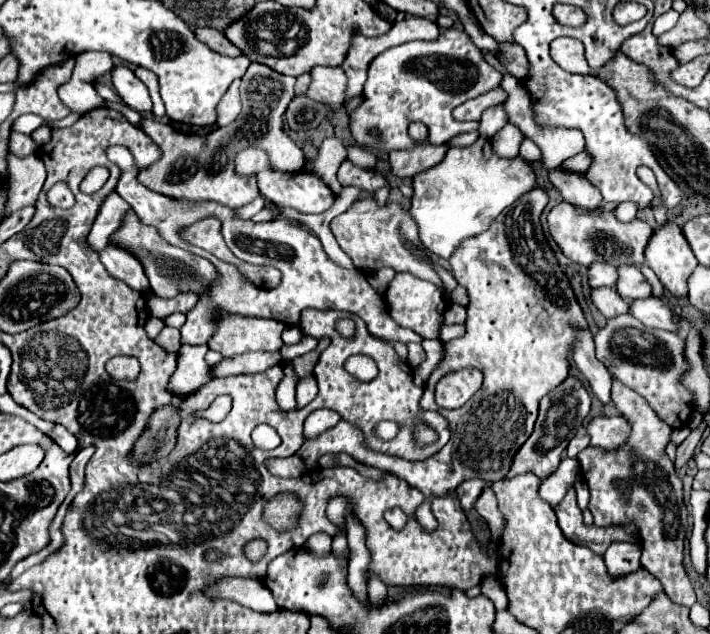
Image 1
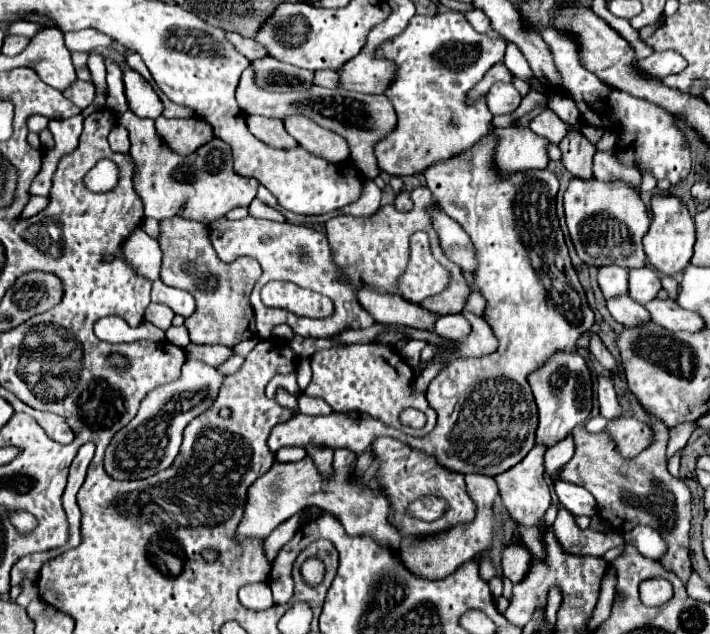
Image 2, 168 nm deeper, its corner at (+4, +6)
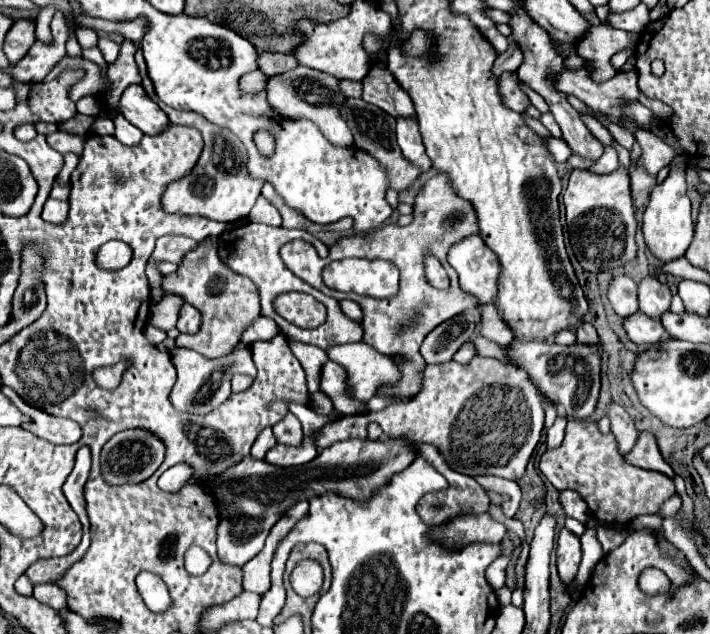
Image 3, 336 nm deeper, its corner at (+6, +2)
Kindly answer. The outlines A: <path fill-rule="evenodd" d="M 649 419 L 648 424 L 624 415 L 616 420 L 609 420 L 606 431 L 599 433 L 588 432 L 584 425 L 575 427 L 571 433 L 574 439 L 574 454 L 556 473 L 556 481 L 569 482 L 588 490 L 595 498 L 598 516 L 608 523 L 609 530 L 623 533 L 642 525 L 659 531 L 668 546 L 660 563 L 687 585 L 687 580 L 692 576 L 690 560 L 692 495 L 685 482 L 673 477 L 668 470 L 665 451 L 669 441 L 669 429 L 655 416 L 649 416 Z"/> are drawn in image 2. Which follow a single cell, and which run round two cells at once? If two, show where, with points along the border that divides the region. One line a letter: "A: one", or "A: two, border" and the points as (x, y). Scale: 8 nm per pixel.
A: two, border (649, 424), (652, 439), (646, 448), (633, 457), (625, 457), (620, 453), (606, 431)

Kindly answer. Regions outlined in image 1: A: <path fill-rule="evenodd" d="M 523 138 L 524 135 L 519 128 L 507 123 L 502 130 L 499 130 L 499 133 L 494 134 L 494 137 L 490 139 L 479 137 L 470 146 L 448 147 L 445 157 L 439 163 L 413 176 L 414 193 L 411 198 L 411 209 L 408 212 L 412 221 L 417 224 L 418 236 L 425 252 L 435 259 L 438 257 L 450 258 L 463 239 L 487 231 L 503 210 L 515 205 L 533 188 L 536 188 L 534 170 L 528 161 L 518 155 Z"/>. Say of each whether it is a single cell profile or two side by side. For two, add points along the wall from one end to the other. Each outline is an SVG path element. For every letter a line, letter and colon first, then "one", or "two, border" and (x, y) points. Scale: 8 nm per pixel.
A: two, border (490, 139), (491, 148), (501, 157), (517, 156)

